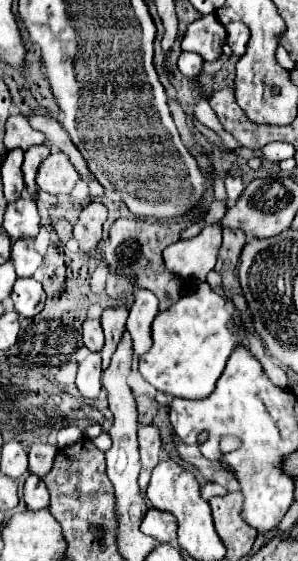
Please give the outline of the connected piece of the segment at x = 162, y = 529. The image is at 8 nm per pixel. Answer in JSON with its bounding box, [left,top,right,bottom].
[141,506,177,542]

